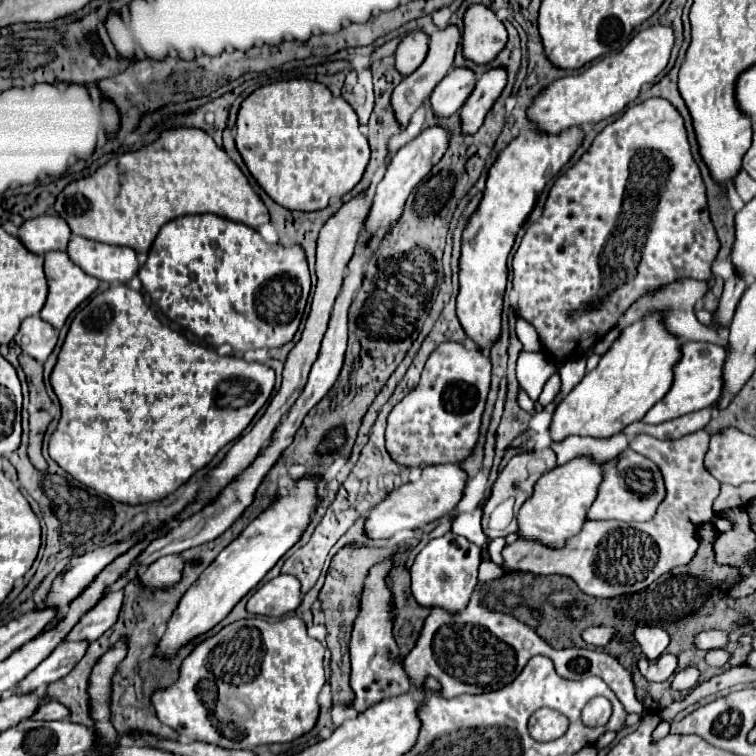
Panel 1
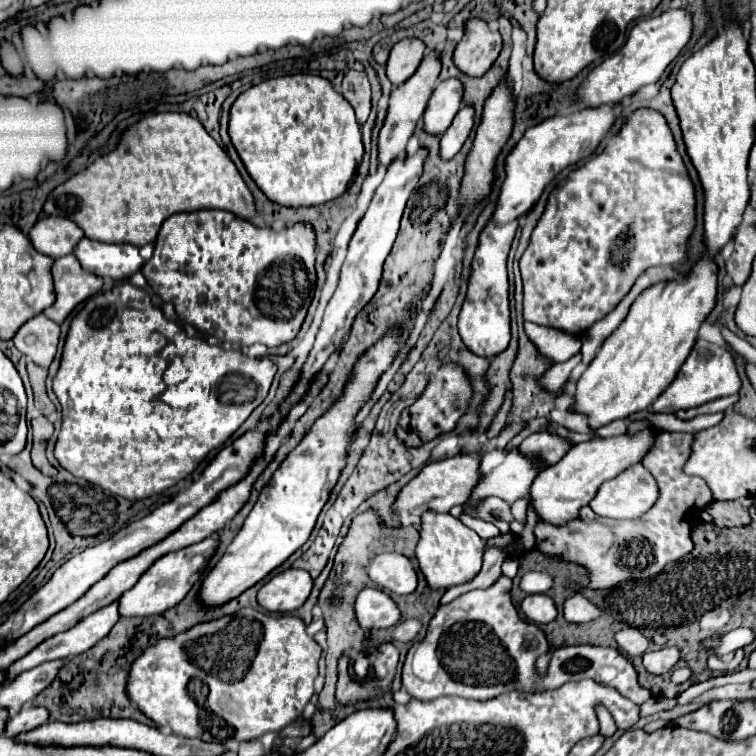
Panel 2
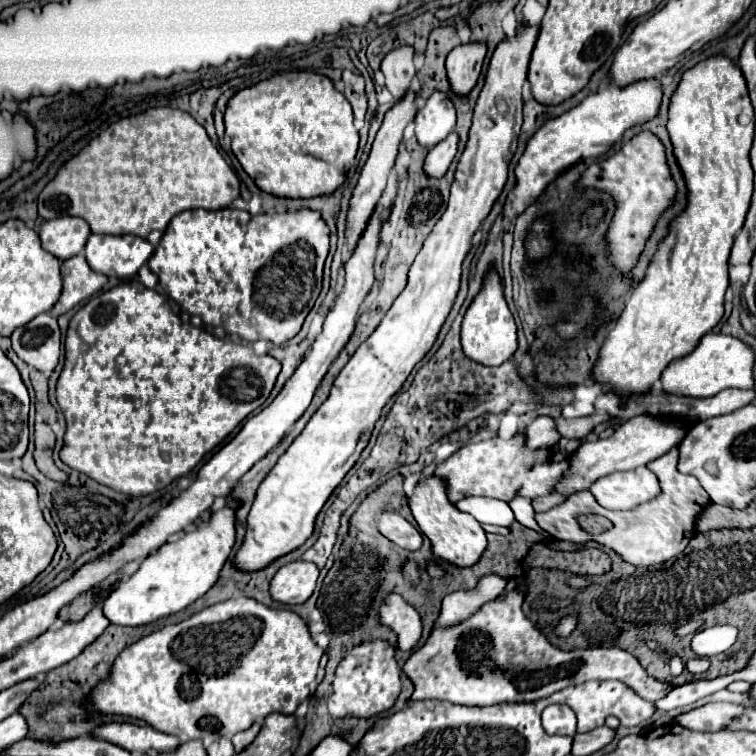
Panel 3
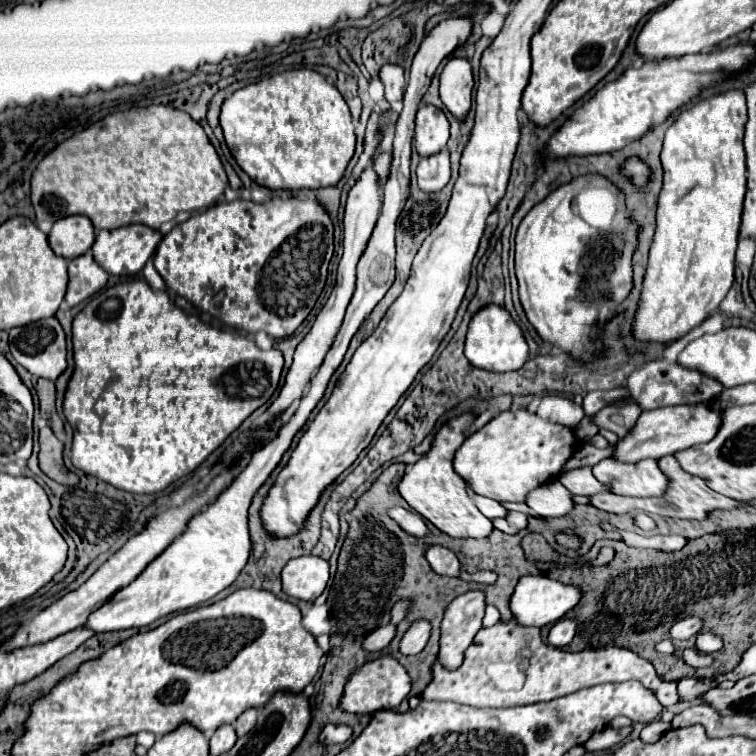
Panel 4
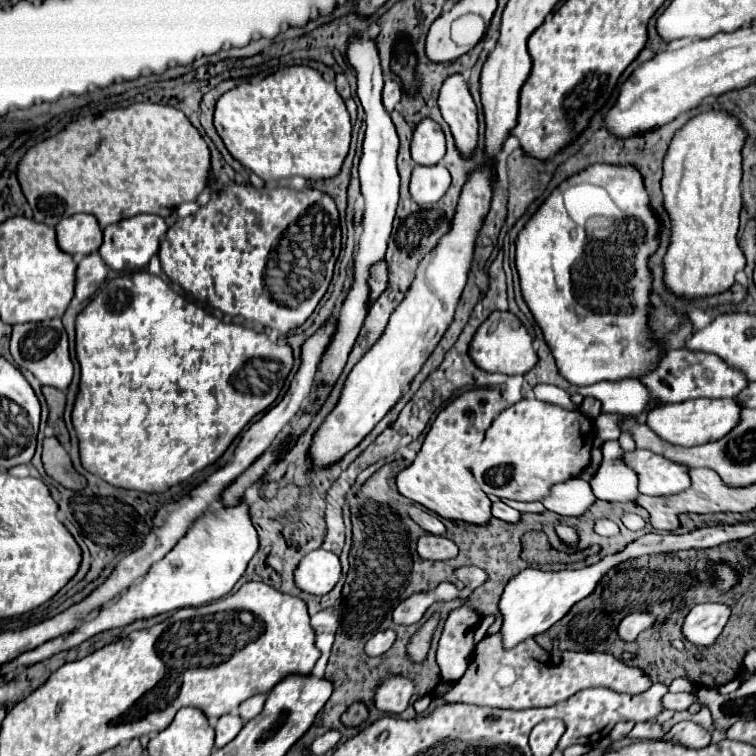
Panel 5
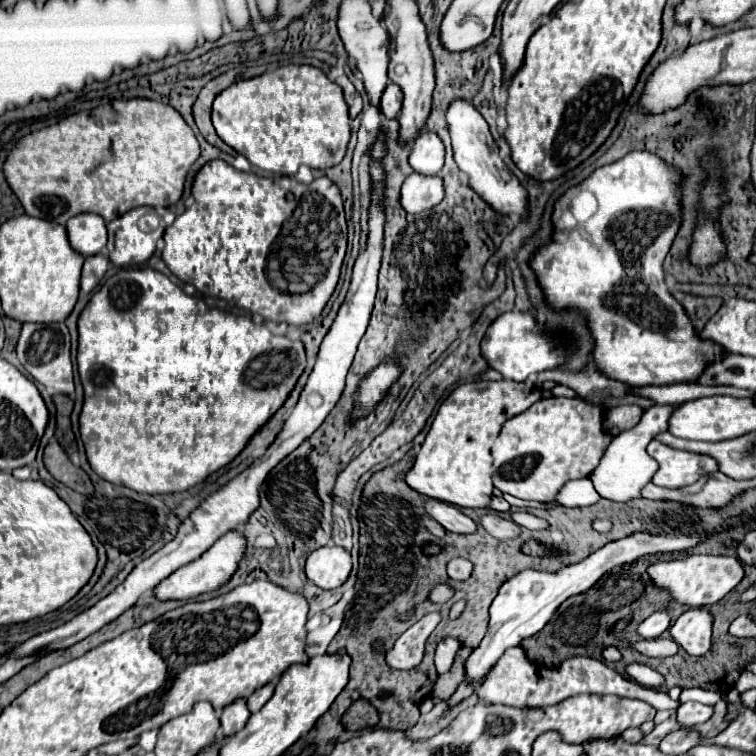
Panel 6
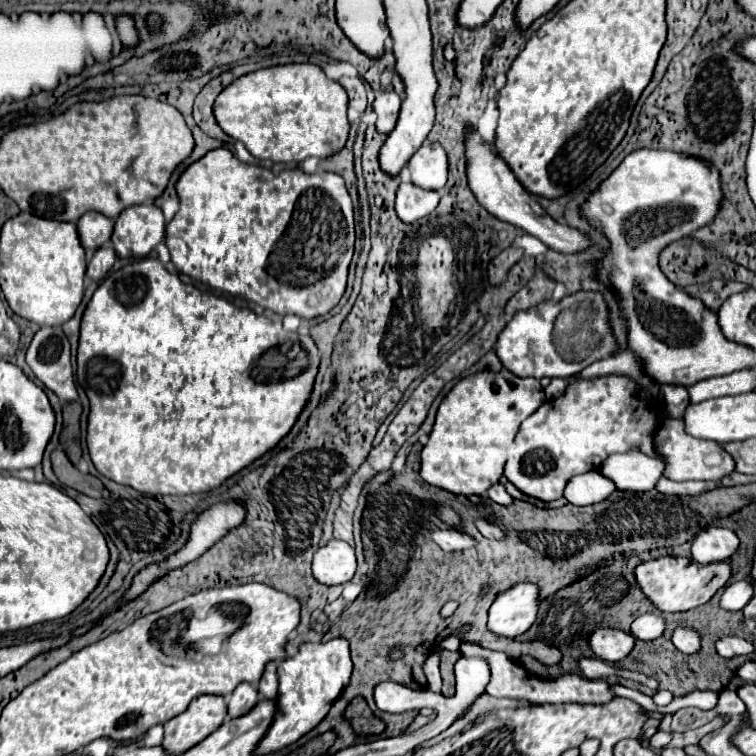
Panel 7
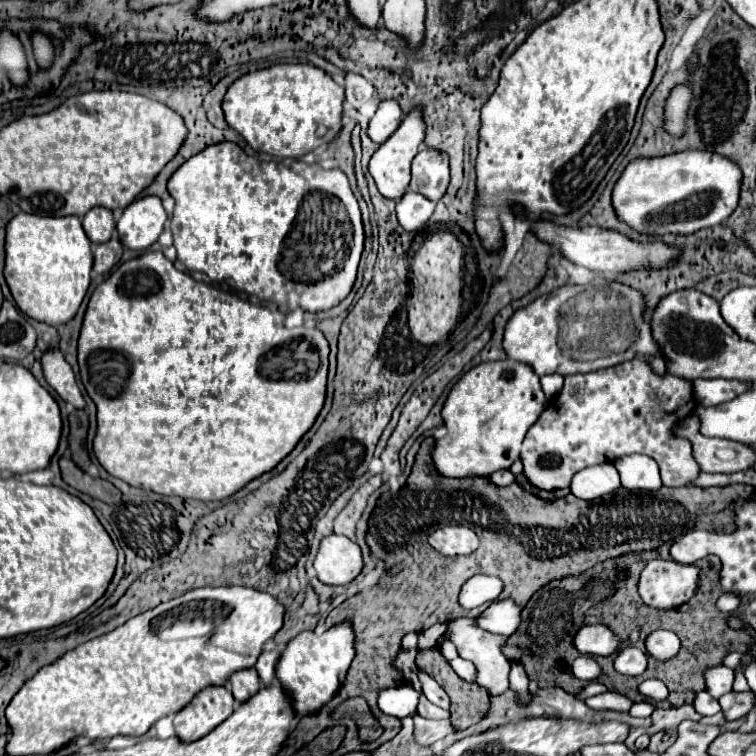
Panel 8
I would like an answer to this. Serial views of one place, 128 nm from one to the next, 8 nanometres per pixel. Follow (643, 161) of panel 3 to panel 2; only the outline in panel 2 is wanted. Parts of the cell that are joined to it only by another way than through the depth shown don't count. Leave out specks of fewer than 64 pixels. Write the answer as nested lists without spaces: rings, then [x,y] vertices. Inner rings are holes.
[[[636,110],[630,114],[630,118],[626,120],[626,124],[622,126],[622,130],[608,142],[606,150],[594,158],[590,158],[584,166],[580,166],[578,170],[570,172],[570,176],[560,182],[554,192],[548,198],[546,210],[538,222],[538,226],[532,232],[530,244],[524,252],[524,256],[520,258],[520,272],[522,272],[522,282],[524,282],[524,320],[534,322],[534,324],[542,324],[542,326],[552,326],[576,336],[582,336],[596,320],[604,318],[610,310],[614,310],[614,306],[628,294],[628,290],[632,288],[632,284],[636,282],[636,278],[650,266],[674,266],[682,260],[686,260],[686,240],[694,228],[694,206],[696,206],[696,198],[694,198],[694,186],[690,182],[690,176],[686,172],[686,166],[680,158],[680,154],[676,152],[676,144],[672,138],[672,132],[666,124],[666,120],[662,118],[660,112],[656,110]]]

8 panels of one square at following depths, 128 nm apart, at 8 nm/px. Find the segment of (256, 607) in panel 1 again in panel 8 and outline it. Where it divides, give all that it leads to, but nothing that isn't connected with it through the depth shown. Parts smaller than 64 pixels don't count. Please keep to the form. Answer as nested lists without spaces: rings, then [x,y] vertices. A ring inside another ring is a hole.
[[[338,534],[322,538],[314,560],[314,570],[320,582],[330,586],[348,584],[362,572],[362,568],[364,560],[356,542]]]

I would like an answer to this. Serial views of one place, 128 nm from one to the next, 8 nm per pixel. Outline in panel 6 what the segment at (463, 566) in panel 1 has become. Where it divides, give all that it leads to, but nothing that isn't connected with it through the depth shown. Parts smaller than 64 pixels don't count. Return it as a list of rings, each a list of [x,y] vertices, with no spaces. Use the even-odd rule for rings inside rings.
[[[532,378],[524,380],[524,382],[514,382],[514,380],[498,380],[498,382],[488,382],[488,380],[476,380],[476,382],[466,382],[456,386],[448,398],[442,402],[442,406],[438,408],[438,414],[430,426],[430,432],[426,434],[426,440],[420,448],[420,452],[416,454],[416,462],[412,466],[412,470],[406,474],[406,482],[410,488],[414,488],[416,492],[448,502],[448,504],[456,504],[462,508],[486,508],[490,506],[490,498],[492,498],[492,446],[500,436],[500,428],[504,426],[504,422],[508,422],[512,416],[518,416],[520,412],[524,412],[526,408],[530,408],[534,402],[542,400],[542,388],[538,382],[534,382]]]

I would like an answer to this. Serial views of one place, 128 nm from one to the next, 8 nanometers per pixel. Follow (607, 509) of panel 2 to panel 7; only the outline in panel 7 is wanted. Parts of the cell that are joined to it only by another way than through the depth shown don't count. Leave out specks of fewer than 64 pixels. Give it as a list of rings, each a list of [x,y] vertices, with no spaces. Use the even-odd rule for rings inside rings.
[[[666,420],[664,426],[656,432],[656,450],[666,458],[666,470],[664,476],[670,480],[722,480],[724,476],[732,474],[736,468],[734,458],[724,452],[724,448],[718,442],[712,440],[700,440],[692,438],[684,430],[684,420]]]

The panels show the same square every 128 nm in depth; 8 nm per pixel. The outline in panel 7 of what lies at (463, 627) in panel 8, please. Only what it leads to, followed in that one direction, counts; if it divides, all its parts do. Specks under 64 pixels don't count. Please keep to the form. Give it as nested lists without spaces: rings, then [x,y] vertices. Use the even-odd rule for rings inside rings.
[[[462,642],[460,644],[462,656],[480,656],[490,664],[490,682],[486,686],[486,692],[496,698],[514,698],[514,700],[530,700],[534,704],[564,704],[564,702],[578,702],[578,704],[606,704],[612,700],[613,694],[608,692],[608,682],[604,680],[586,680],[580,674],[566,674],[556,680],[542,680],[534,674],[526,672],[520,664],[510,660],[504,652],[494,652],[488,648],[482,648],[476,642]]]

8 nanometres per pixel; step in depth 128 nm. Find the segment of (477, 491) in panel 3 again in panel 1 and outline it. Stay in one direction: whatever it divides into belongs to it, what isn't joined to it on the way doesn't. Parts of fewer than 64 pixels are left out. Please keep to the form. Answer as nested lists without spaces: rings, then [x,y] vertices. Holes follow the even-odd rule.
[[[434,464],[426,466],[422,470],[420,480],[408,482],[400,488],[396,488],[392,494],[388,494],[378,506],[374,506],[366,518],[366,532],[370,538],[390,538],[400,530],[414,530],[422,528],[430,522],[436,522],[438,518],[446,516],[456,508],[456,504],[462,500],[464,486],[466,486],[468,474],[458,464]]]

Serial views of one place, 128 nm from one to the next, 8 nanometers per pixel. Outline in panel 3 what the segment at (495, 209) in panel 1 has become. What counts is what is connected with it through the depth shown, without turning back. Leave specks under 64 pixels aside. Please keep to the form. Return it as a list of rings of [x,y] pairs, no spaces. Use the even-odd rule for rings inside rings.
[[[650,78],[650,80],[636,80],[628,86],[608,86],[604,90],[598,90],[596,94],[590,94],[588,98],[584,98],[576,108],[564,112],[562,116],[546,122],[530,140],[528,140],[528,146],[518,162],[518,168],[516,168],[516,188],[514,192],[508,194],[506,198],[506,206],[504,206],[504,214],[506,216],[516,216],[520,212],[524,212],[546,188],[548,182],[552,182],[560,172],[562,172],[562,166],[574,166],[576,162],[580,160],[586,160],[586,158],[592,158],[592,156],[604,156],[616,142],[622,140],[624,132],[634,128],[634,126],[642,126],[646,122],[650,122],[652,118],[656,118],[658,110],[660,110],[660,104],[662,104],[662,94],[664,94],[664,88],[662,88],[662,82],[658,78]],[[490,272],[486,276],[484,288],[478,292],[474,302],[466,310],[466,316],[462,322],[462,348],[470,360],[484,364],[484,366],[500,366],[500,364],[512,360],[514,352],[518,350],[516,322],[504,300],[500,278],[494,272]]]

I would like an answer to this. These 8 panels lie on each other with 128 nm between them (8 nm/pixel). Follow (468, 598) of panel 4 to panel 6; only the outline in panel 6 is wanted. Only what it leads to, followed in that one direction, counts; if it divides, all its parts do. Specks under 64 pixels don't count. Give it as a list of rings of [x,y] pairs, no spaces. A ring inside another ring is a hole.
[[[446,638],[438,644],[436,656],[434,656],[434,666],[436,666],[438,674],[446,672],[452,666],[452,660],[454,660],[454,654],[456,654],[458,648],[460,648],[460,642],[452,640],[452,638]]]

